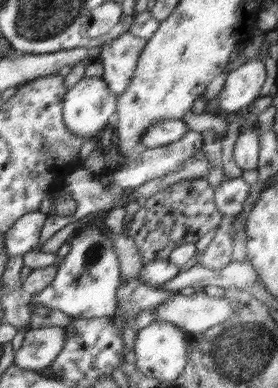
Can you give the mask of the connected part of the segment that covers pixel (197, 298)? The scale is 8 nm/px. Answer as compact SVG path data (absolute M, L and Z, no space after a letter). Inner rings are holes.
M201 289L190 296L178 292L154 309L153 321L172 323L188 333L206 332L206 329L222 324L235 314L224 297L210 297Z

